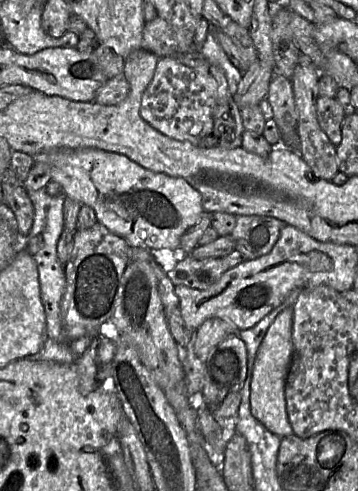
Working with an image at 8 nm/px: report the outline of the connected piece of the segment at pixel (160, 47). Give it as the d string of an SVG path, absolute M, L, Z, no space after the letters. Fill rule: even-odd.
M160 16L145 23L142 48L159 58L197 50L194 49L194 33L189 30L176 30Z

